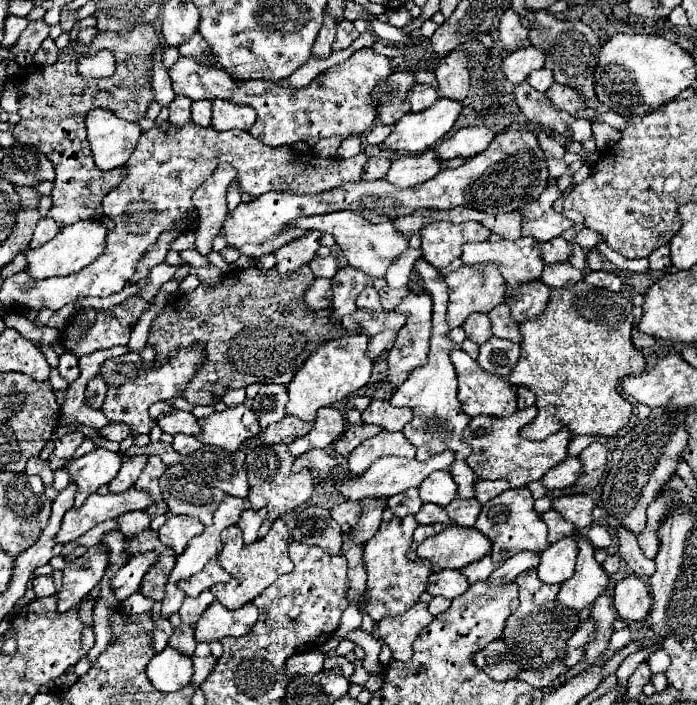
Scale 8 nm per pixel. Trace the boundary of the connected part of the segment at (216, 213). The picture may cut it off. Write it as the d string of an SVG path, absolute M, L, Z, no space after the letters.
M220 164L220 168L216 168L216 172L212 172L212 176L204 180L198 192L193 194L192 203L200 212L200 226L195 231L196 250L200 254L210 252L210 242L224 224L228 212L226 188L234 178L236 178L236 168L232 168L230 164Z

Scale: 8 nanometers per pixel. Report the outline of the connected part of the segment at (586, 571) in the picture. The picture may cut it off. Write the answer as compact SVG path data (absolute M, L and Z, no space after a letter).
M576 534L576 544L580 548L578 560L576 560L576 570L570 580L566 580L560 588L558 602L564 608L574 608L582 610L588 606L604 588L608 588L608 574L602 570L602 566L594 558L594 546L586 540L586 536Z

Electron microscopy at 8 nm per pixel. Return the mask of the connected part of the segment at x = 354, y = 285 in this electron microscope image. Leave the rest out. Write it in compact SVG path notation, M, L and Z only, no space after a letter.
M344 266L338 268L336 276L332 278L332 314L330 318L342 318L344 314L350 314L356 310L356 296L364 290L364 288L376 288L382 290L386 286L384 278L376 278L372 280L370 276L366 276L364 272L360 272L358 268L352 266Z

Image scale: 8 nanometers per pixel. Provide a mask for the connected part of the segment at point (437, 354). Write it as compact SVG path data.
M424 258L416 260L414 264L414 272L410 276L408 288L424 288L432 300L434 300L434 316L432 316L432 338L430 338L430 354L428 354L428 362L422 368L416 368L412 372L412 376L392 394L392 404L394 406L408 406L414 412L414 418L404 426L404 436L416 446L416 460L428 460L434 454L440 454L444 450L452 450L456 454L456 460L452 464L452 468L448 470L452 474L452 478L458 484L458 498L474 498L474 484L476 480L480 480L476 476L476 472L472 472L472 468L468 468L466 458L470 454L470 446L462 440L462 430L466 428L466 424L470 422L470 416L462 412L462 404L456 398L458 392L458 384L456 384L456 372L452 368L450 362L450 350L456 348L456 344L452 344L448 340L448 332L450 326L446 324L446 304L448 304L448 286L444 284L444 280L440 278L440 272L430 266Z

